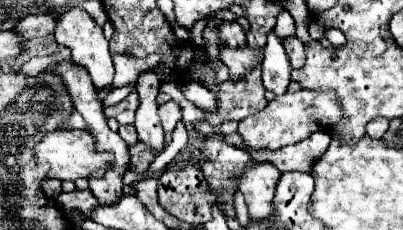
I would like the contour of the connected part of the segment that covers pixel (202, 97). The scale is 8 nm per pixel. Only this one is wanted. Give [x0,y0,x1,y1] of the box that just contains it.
[179,81,217,111]

